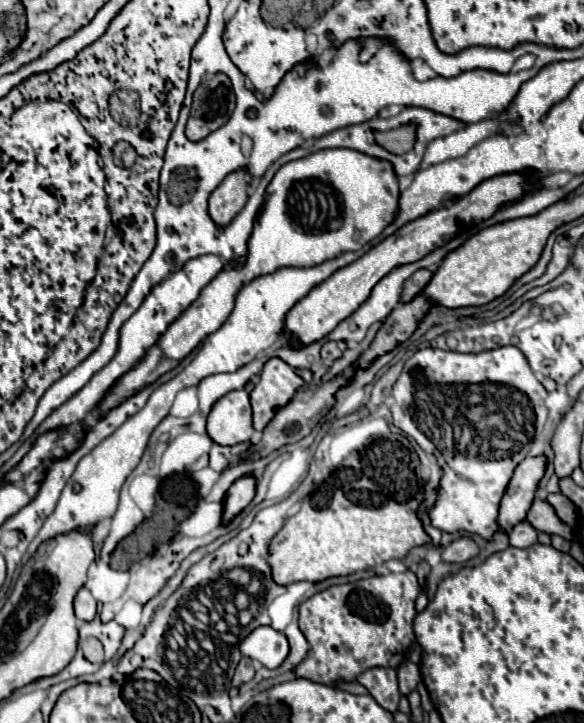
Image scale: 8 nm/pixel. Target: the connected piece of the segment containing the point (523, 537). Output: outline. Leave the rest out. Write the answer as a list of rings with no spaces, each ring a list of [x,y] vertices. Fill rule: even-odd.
[[[528,520],[518,522],[510,532],[510,544],[516,548],[528,548],[536,542],[536,538],[538,538],[538,530]]]

